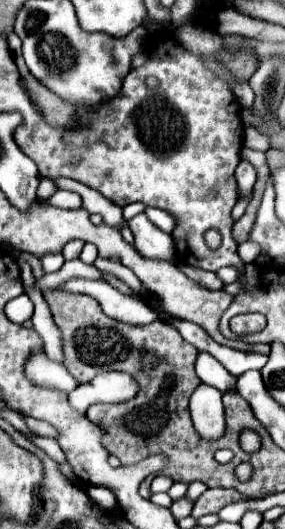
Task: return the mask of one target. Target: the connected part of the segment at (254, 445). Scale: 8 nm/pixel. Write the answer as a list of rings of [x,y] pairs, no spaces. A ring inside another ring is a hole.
[[[242,429],[238,443],[240,443],[242,451],[256,453],[260,449],[260,435],[256,431],[252,431],[252,429]]]

